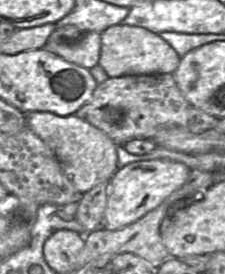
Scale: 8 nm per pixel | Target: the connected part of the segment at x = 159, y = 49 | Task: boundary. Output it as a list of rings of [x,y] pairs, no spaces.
[[[120,23],[108,27],[101,33],[101,52],[98,64],[109,77],[173,74],[179,65],[180,58],[159,34],[143,27]]]

